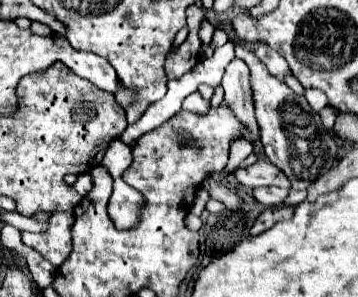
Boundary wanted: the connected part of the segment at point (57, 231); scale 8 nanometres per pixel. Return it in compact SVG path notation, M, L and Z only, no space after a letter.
M56 211L48 223L50 227L46 233L40 233L40 235L22 233L22 241L24 245L38 251L46 261L50 261L58 269L58 265L62 265L62 261L70 253L70 241L72 241L70 229L74 223L74 215Z

